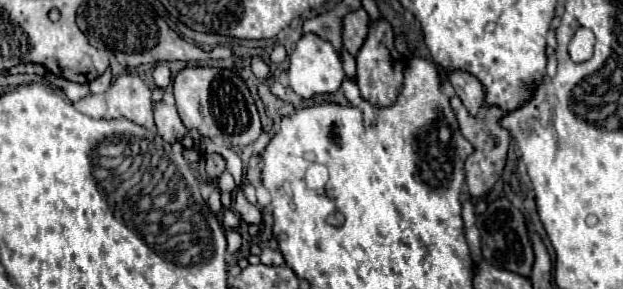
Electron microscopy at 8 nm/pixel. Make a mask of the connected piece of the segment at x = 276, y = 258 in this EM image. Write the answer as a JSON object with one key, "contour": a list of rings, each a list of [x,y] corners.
{"contour":[[[262,249],[260,261],[262,261],[264,265],[282,265],[282,263],[284,263],[282,253],[280,253],[278,249]]]}

